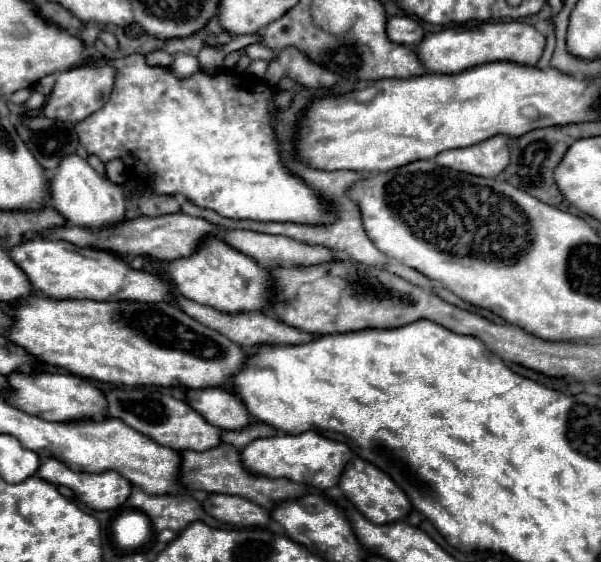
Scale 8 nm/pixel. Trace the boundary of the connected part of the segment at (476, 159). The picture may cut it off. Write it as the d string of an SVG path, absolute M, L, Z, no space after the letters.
M494 136L480 144L448 150L436 156L436 162L440 166L474 176L484 176L484 178L498 176L508 166L508 160L510 160L510 152L504 136Z

